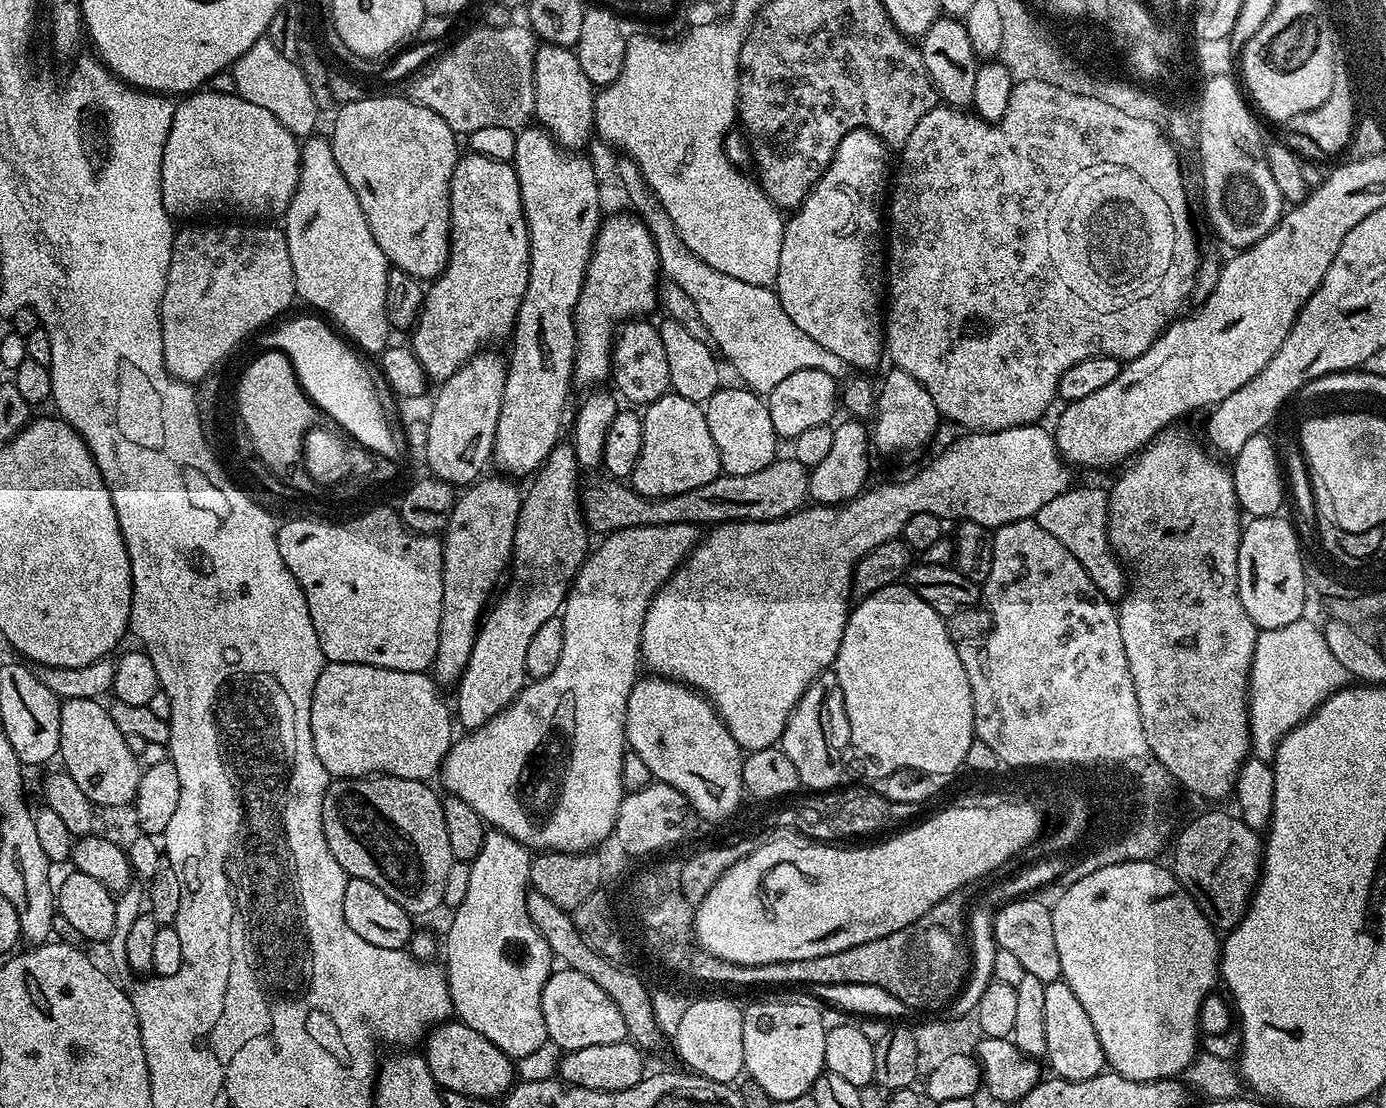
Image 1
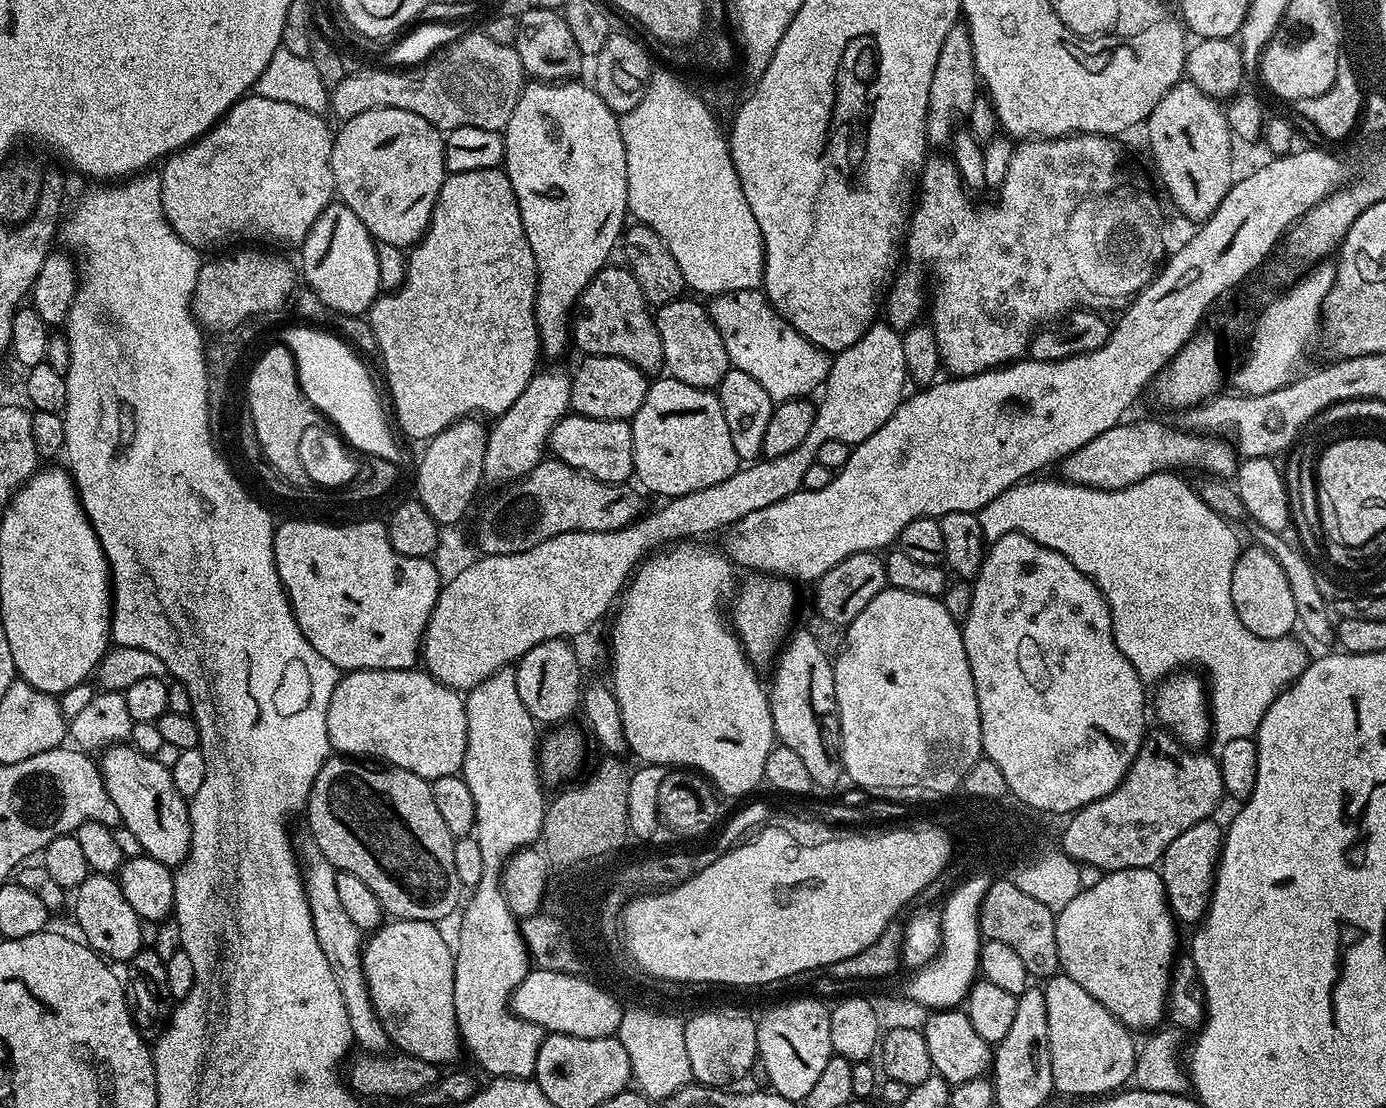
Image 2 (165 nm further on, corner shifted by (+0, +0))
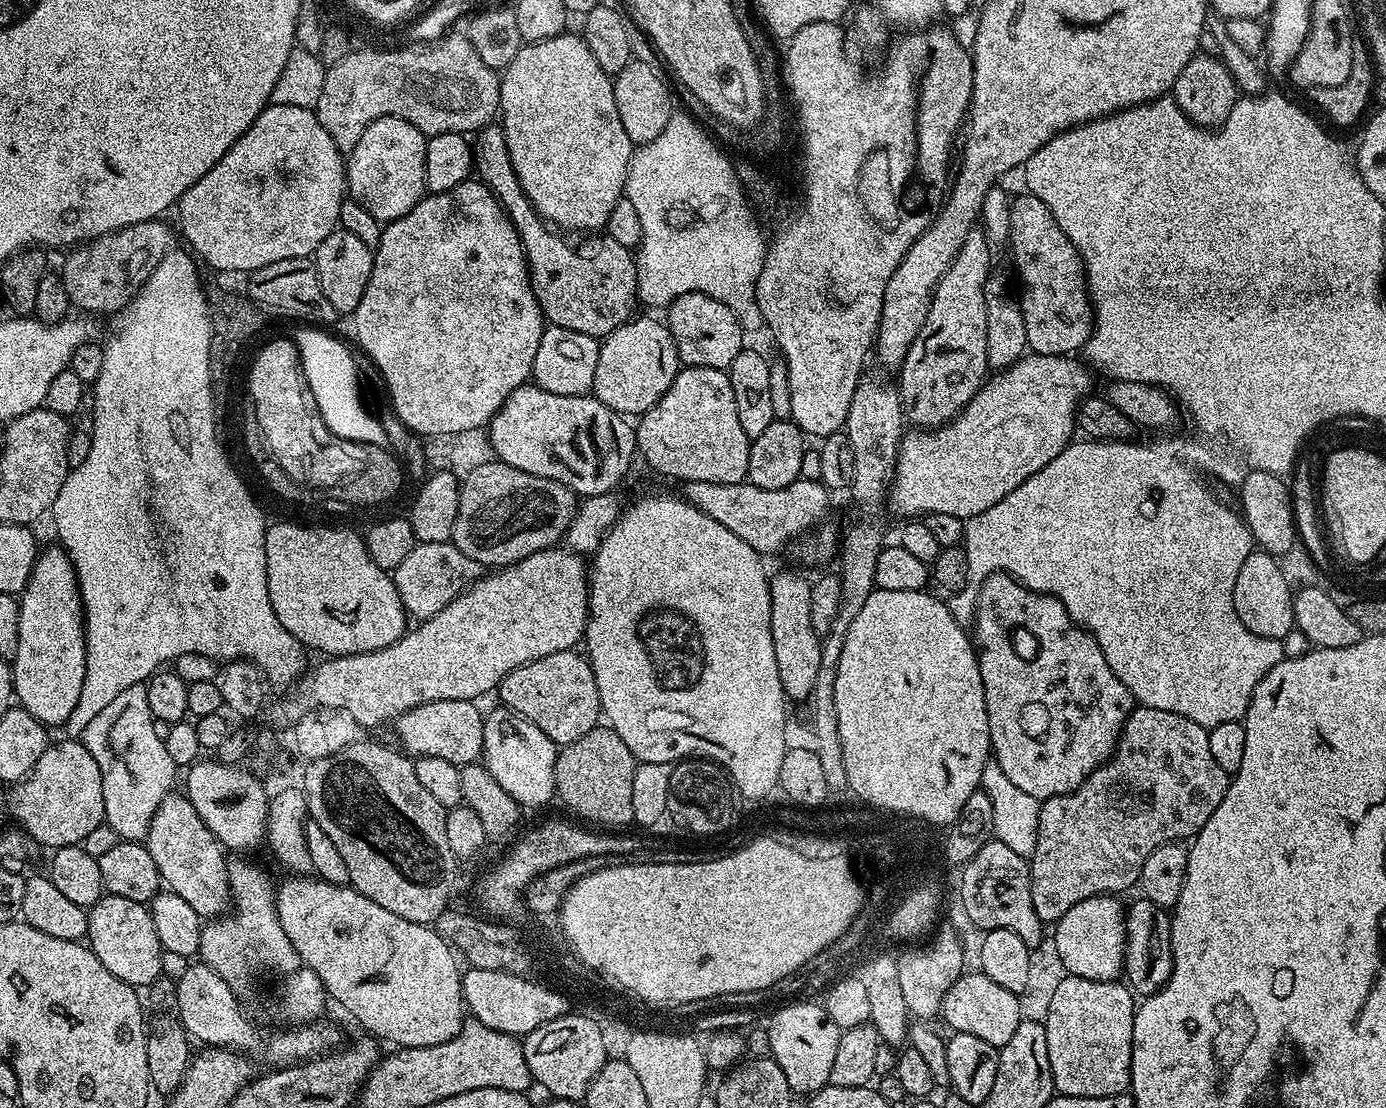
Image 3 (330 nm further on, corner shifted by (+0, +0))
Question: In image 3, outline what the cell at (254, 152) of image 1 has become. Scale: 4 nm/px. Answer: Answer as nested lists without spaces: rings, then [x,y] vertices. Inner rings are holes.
[[[269,103],[268,107],[260,111],[258,118],[254,118],[254,122],[248,127],[246,134],[242,134],[242,138],[238,138],[238,142],[234,142],[234,146],[230,146],[230,150],[226,150],[226,154],[222,154],[222,158],[218,158],[215,166],[210,170],[206,170],[206,174],[202,174],[202,178],[198,178],[198,182],[194,182],[194,186],[190,186],[190,190],[186,190],[186,194],[182,194],[178,205],[178,211],[180,211],[180,228],[178,224],[178,232],[179,235],[180,232],[184,235],[185,242],[193,249],[188,248],[196,256],[197,254],[200,255],[210,267],[217,268],[220,274],[228,273],[231,268],[270,266],[270,262],[282,262],[286,258],[311,257],[315,254],[320,243],[330,233],[337,231],[340,222],[340,207],[345,199],[345,157],[338,150],[338,146],[334,146],[334,138],[330,138],[330,134],[326,134],[322,122],[318,122],[315,111],[302,106],[278,106],[277,104]]]

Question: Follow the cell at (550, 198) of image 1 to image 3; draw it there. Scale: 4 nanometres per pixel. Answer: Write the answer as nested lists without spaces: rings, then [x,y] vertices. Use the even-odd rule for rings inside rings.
[[[561,34],[554,38],[545,40],[533,40],[520,45],[518,54],[514,60],[505,66],[500,76],[500,111],[499,115],[504,116],[502,127],[506,138],[506,150],[510,162],[516,171],[518,182],[522,190],[530,198],[530,202],[536,207],[536,213],[549,225],[568,232],[584,232],[580,234],[592,234],[595,228],[603,229],[608,223],[610,214],[616,203],[625,195],[624,184],[628,181],[628,163],[632,160],[634,145],[631,138],[626,134],[626,126],[622,126],[622,118],[618,118],[618,106],[614,102],[613,77],[603,72],[602,66],[598,64],[590,46],[584,41],[583,35],[568,36]]]

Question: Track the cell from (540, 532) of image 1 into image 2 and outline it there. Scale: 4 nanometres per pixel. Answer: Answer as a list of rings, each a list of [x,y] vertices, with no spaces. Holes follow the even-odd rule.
[[[511,667],[498,670],[478,686],[467,689],[464,696],[466,706],[466,758],[462,775],[470,794],[474,794],[476,807],[476,841],[482,850],[482,882],[471,893],[472,901],[465,903],[464,917],[460,920],[460,937],[454,940],[454,1010],[460,1031],[460,1039],[469,1052],[486,1071],[489,1077],[512,1076],[516,1080],[531,1077],[536,1071],[538,1050],[546,1035],[543,1028],[532,1024],[512,1011],[512,992],[526,978],[530,971],[528,948],[520,932],[518,917],[510,910],[500,888],[500,874],[504,864],[521,848],[535,845],[544,830],[545,789],[542,787],[538,767],[538,725],[532,719],[530,710],[522,706],[518,695],[516,674]]]

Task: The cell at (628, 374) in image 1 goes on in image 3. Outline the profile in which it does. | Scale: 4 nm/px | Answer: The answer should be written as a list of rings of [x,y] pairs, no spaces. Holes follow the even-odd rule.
[[[489,126],[486,128],[481,128],[478,135],[474,140],[474,172],[478,177],[480,183],[485,184],[487,188],[495,194],[495,196],[500,199],[500,204],[508,212],[508,217],[512,220],[512,225],[518,230],[520,235],[520,241],[524,247],[524,253],[528,256],[528,273],[532,275],[532,289],[534,290],[534,298],[538,298],[538,306],[542,310],[545,321],[553,328],[565,328],[566,330],[578,330],[578,334],[590,334],[591,336],[597,338],[603,338],[608,336],[615,330],[618,326],[622,326],[627,320],[631,320],[634,315],[634,309],[632,307],[637,307],[638,297],[636,294],[636,256],[634,255],[633,249],[627,248],[626,246],[621,246],[619,242],[614,242],[614,238],[610,238],[607,234],[601,235],[601,240],[592,240],[596,238],[584,238],[580,244],[580,248],[584,252],[575,252],[566,241],[563,240],[565,237],[561,235],[555,227],[549,226],[545,220],[536,213],[536,207],[530,202],[530,198],[522,190],[522,186],[518,182],[516,177],[516,171],[514,166],[510,162],[508,157],[508,151],[506,150],[506,138],[504,137],[504,129],[500,126]]]

